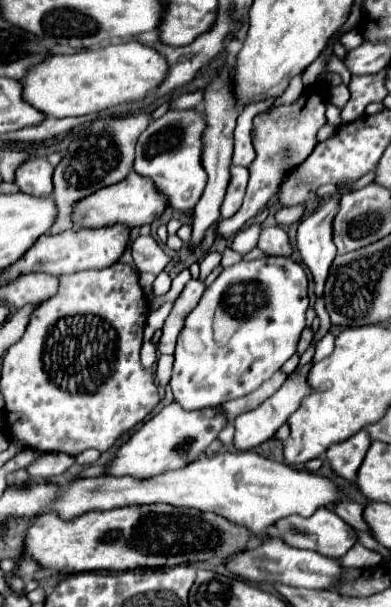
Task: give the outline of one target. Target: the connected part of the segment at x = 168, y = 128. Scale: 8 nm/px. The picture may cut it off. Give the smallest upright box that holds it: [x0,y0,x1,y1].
[135,109,207,211]

